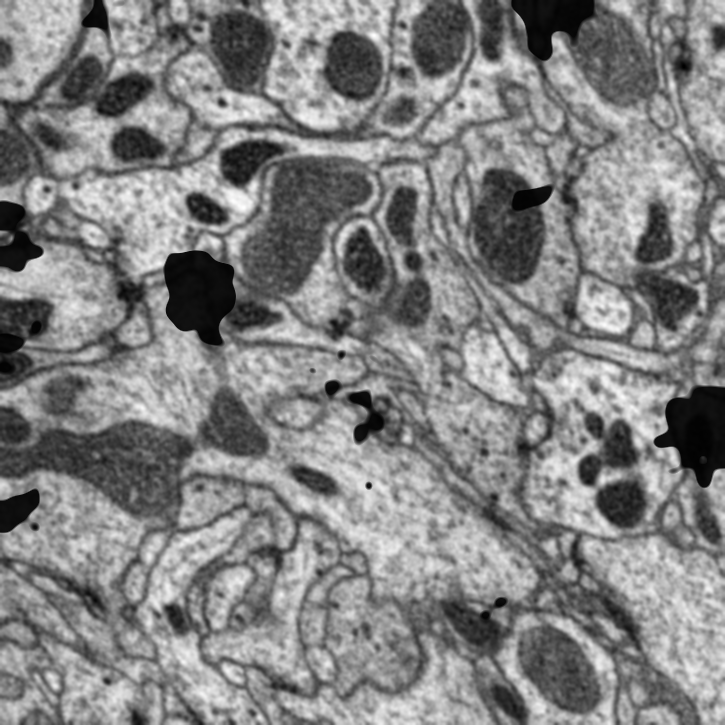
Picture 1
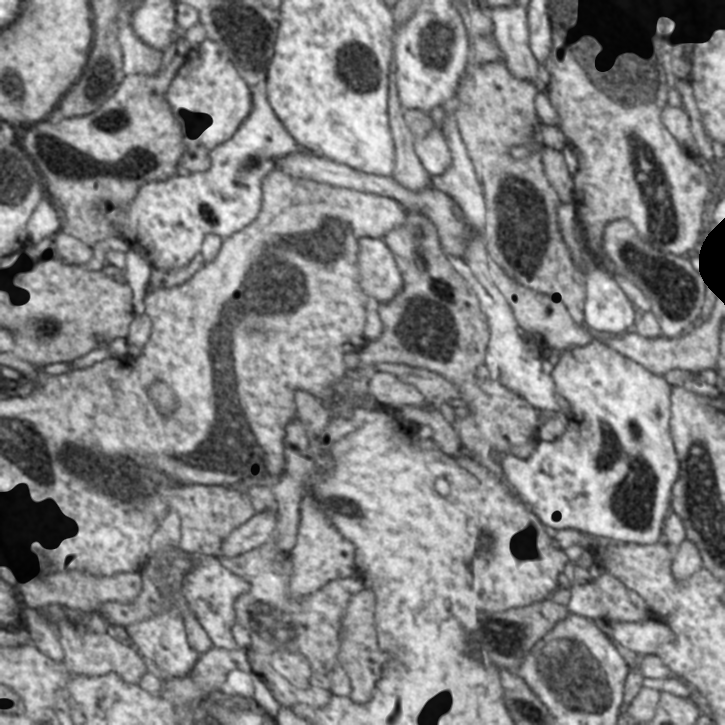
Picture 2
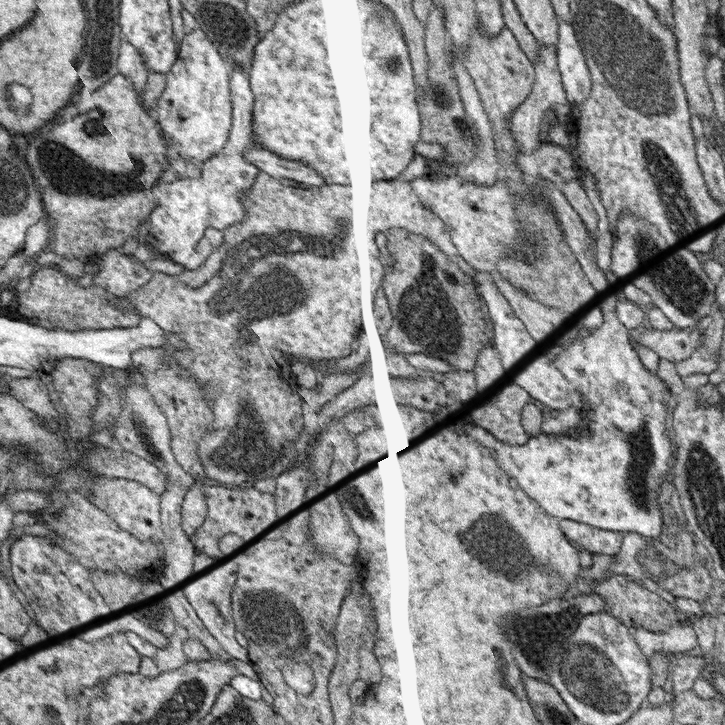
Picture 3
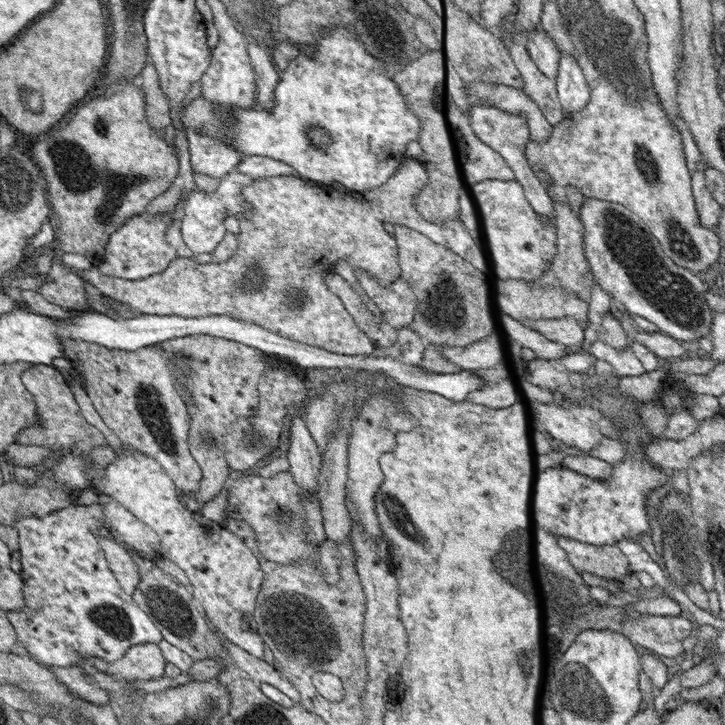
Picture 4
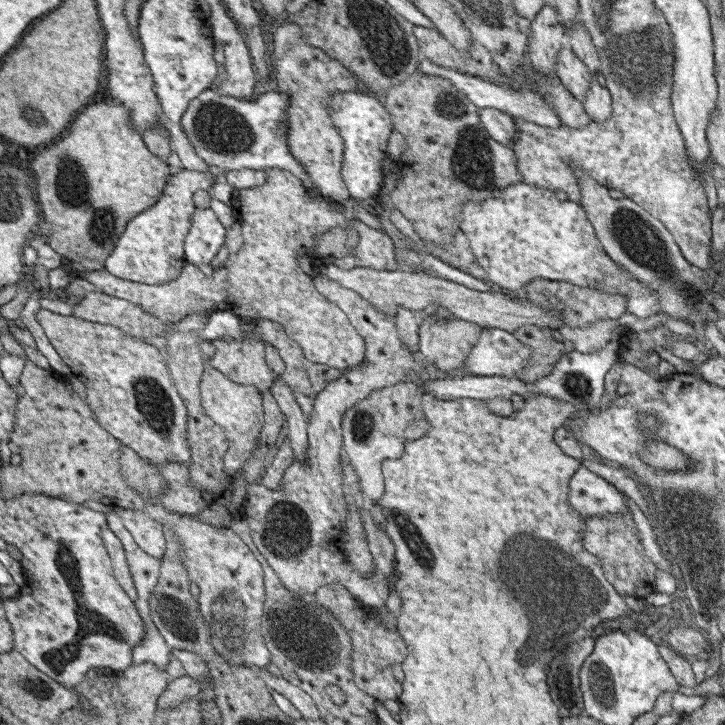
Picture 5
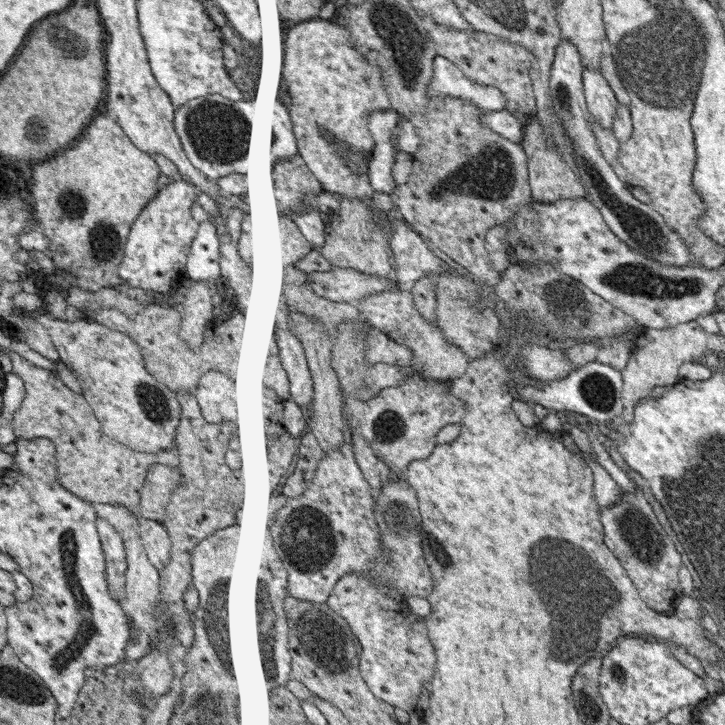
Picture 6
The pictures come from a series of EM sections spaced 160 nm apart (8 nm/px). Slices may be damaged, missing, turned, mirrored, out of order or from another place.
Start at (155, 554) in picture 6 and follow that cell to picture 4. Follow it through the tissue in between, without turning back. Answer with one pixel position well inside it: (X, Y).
(135, 530)

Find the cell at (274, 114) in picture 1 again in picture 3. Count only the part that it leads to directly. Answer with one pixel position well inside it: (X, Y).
(196, 113)

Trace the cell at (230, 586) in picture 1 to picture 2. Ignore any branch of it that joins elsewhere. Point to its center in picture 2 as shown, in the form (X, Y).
(211, 590)

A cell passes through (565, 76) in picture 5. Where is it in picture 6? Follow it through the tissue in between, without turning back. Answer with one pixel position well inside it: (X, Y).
(601, 102)

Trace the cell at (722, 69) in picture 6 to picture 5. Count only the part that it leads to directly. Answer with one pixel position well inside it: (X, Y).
(695, 94)

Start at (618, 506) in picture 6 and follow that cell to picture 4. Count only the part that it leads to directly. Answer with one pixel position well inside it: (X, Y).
(605, 562)

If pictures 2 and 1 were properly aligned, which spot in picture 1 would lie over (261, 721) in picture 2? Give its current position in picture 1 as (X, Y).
(265, 719)

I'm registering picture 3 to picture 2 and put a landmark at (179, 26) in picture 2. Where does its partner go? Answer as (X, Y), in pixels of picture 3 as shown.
(162, 18)

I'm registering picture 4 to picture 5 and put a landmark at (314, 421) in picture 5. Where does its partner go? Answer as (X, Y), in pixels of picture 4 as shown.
(322, 420)

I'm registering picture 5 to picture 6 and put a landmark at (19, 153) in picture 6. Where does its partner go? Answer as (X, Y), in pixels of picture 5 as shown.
(21, 153)

